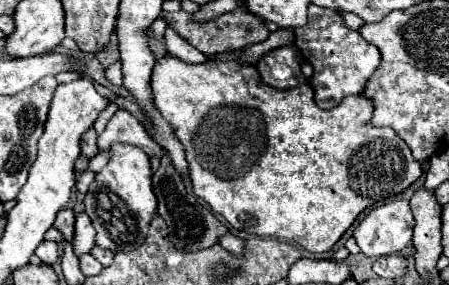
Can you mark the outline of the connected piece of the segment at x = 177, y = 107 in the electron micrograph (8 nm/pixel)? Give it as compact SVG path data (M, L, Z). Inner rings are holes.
M165 55L159 59L153 67L153 77L151 77L151 87L155 95L155 105L163 113L163 117L173 125L177 139L183 143L187 161L189 161L189 177L193 183L193 191L197 197L205 199L215 213L219 213L227 223L231 223L237 231L245 231L247 235L257 235L257 237L275 237L283 241L293 241L301 245L303 249L311 253L327 253L331 247L341 239L341 235L353 225L359 213L363 213L367 207L381 203L393 195L403 193L407 187L411 187L419 177L421 177L421 163L411 155L409 145L389 127L375 127L371 123L373 115L373 103L367 99L363 93L349 95L337 105L335 109L321 109L313 101L313 89L307 83L301 83L297 87L279 91L273 87L265 87L259 81L259 71L253 65L241 63L241 61L221 61L221 59L211 59L201 65L189 65L177 57Z

